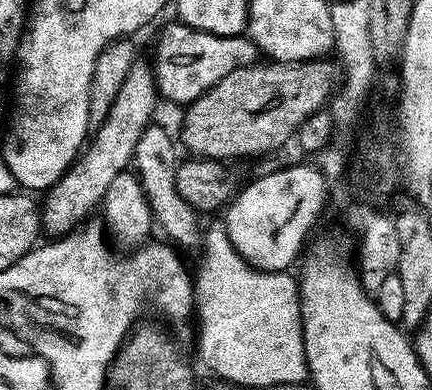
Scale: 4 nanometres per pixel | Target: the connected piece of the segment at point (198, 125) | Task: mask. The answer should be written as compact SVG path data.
M331 58L303 64L256 62L233 70L201 98L186 105L183 144L192 157L204 160L239 162L235 160L263 156L281 147L290 136L292 139L314 112L324 111L340 80L340 65Z

